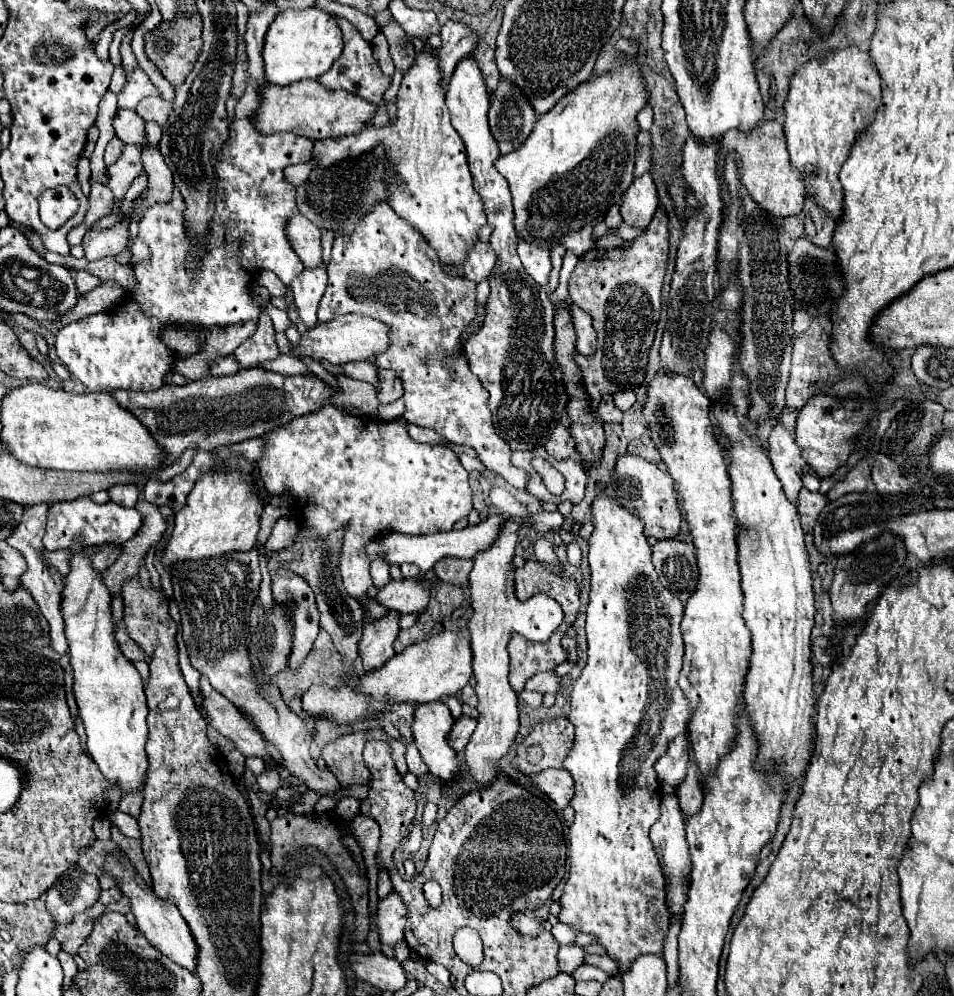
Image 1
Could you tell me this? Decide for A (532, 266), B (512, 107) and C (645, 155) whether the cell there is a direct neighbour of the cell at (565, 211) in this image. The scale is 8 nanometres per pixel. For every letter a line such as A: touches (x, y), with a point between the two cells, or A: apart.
A: touches (534, 244)
B: touches (525, 138)
C: touches (636, 153)

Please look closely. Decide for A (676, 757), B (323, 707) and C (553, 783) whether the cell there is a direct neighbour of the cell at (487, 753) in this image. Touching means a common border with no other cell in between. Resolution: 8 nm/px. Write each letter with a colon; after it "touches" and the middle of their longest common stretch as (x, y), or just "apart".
A: apart
B: touches (471, 652)
C: apart

